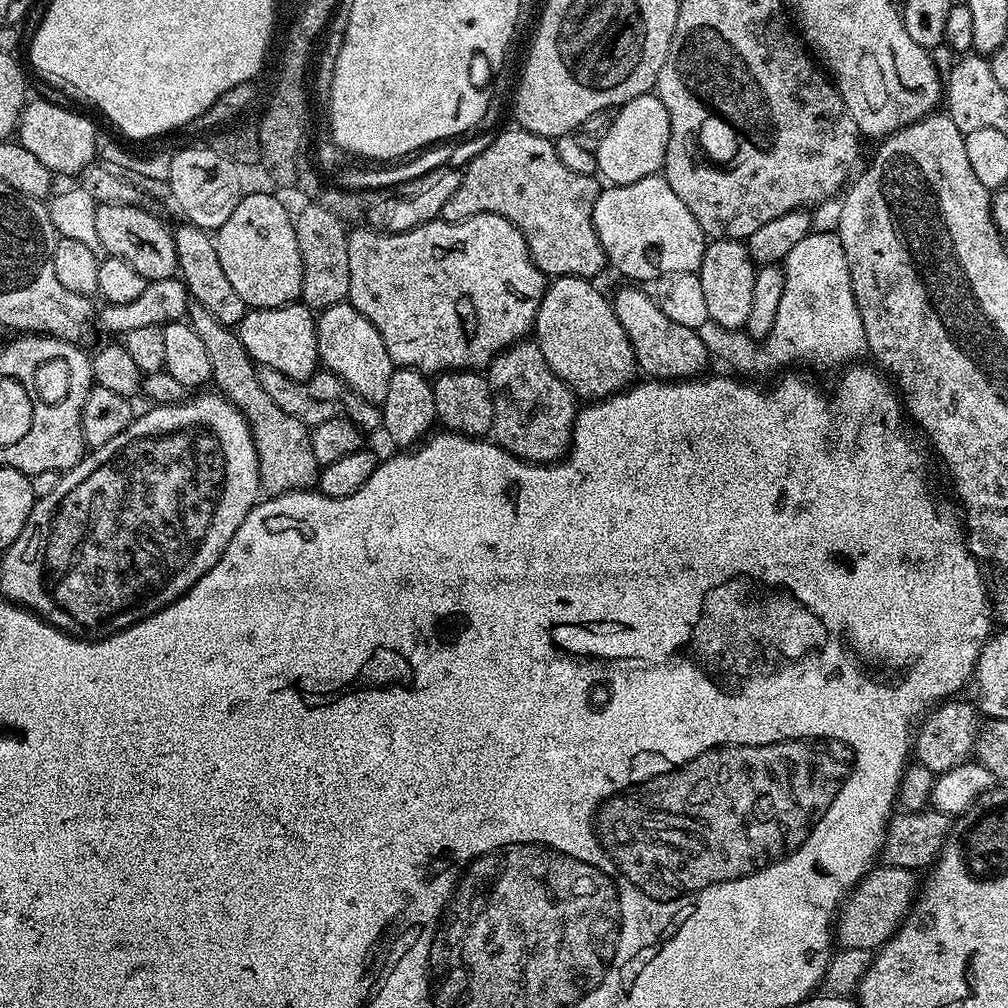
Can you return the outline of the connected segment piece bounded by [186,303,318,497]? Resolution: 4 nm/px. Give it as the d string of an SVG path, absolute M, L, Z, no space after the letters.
M197 303L189 307L186 320L192 325L194 334L198 334L198 338L202 338L202 343L206 345L206 355L209 356L212 367L211 383L242 413L251 427L252 441L258 454L261 489L269 497L311 489L318 480L318 465L314 458L309 425L286 414L286 410L277 406L266 395L266 390L262 390L256 364L249 356L246 346L242 346L240 333L235 327L218 322L210 310Z

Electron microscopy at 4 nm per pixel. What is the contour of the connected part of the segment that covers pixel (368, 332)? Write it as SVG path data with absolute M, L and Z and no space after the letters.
M347 302L335 304L316 316L316 337L320 364L362 398L377 406L383 405L394 365L390 354L386 354L382 334L374 330L372 323L354 305Z

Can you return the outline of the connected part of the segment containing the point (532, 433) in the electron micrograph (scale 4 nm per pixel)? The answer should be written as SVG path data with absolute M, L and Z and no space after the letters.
M525 338L495 356L486 369L486 379L492 387L492 432L495 443L506 449L511 456L517 456L519 460L528 460L532 464L551 464L567 453L572 442L572 424L576 421L578 400L572 389L558 379L554 370L550 370L546 358L542 358L542 350L536 343Z

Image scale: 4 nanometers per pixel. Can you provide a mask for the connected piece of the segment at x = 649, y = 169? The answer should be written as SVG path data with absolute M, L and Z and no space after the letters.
M649 94L630 98L630 102L615 109L612 124L599 137L595 150L599 175L609 185L638 182L647 176L655 176L663 169L666 146L670 142L670 114L662 106L659 96Z

